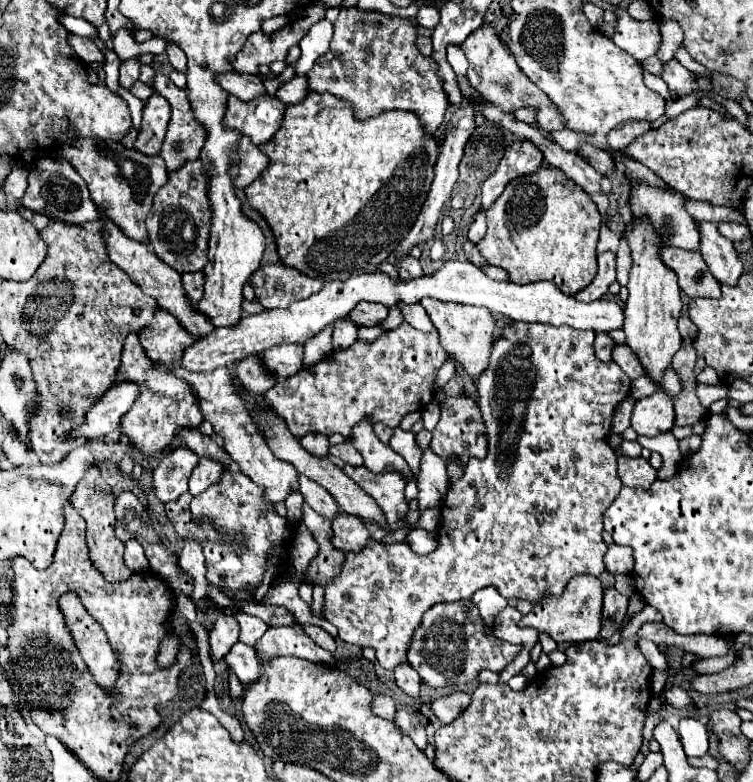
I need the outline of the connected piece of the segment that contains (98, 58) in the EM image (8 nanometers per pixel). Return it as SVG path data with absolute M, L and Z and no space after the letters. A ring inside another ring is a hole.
M69 34L69 36L67 36L67 42L69 42L69 46L75 50L75 54L77 54L83 62L87 62L87 64L93 64L93 62L103 64L103 52L95 46L93 40L81 38L81 36L77 36L77 34Z

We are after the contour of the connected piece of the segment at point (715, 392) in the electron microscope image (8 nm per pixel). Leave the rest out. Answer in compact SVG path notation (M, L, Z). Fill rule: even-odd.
M697 384L697 398L701 402L701 406L705 410L709 410L709 406L719 399L728 399L729 389L722 385Z

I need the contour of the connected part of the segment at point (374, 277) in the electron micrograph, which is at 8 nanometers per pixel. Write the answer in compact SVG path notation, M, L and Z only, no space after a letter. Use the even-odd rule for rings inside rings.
M449 260L431 276L419 276L413 280L393 280L389 274L373 272L351 276L349 280L341 282L325 282L325 286L307 300L299 300L289 308L281 310L265 310L257 316L245 316L237 326L231 328L217 328L207 338L197 340L189 346L183 354L183 366L191 372L211 372L215 368L227 366L235 374L235 362L243 360L249 354L263 352L277 344L299 342L305 344L311 336L319 334L327 324L347 316L361 300L367 302L381 302L387 308L399 304L417 304L423 298L435 298L441 302L455 302L455 304L469 304L469 306L485 306L491 312L509 316L511 320L521 322L543 322L551 326L567 324L579 330L595 330L595 332L609 332L623 326L623 308L613 300L597 300L597 302L579 302L573 296L561 294L561 290L551 282L533 282L533 284L513 284L513 282L497 282L487 278L479 268L469 262Z

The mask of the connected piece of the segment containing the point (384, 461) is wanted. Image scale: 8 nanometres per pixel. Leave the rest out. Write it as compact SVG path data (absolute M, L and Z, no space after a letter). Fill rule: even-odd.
M361 422L359 426L355 426L353 434L351 434L351 444L359 450L359 454L365 460L365 468L375 472L375 474L383 474L383 472L399 472L403 474L405 480L413 478L411 468L407 466L405 458L401 454L397 454L395 450L391 450L391 446L379 442L379 438L373 432L373 424L371 422Z

